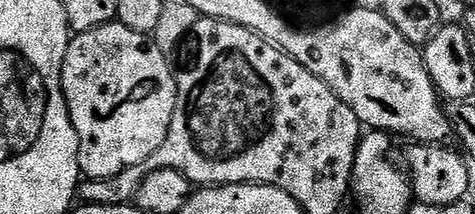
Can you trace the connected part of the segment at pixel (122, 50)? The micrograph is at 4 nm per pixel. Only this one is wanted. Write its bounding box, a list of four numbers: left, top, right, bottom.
[61,22,177,181]

